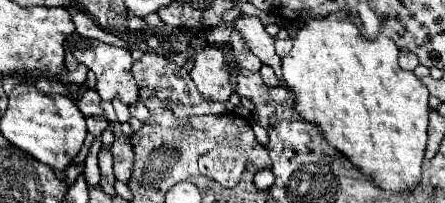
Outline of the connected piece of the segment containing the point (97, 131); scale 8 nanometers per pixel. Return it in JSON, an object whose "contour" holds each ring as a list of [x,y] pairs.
{"contour":[[[88,117],[88,131],[94,135],[94,137],[100,137],[108,127],[108,121],[106,117]]]}

